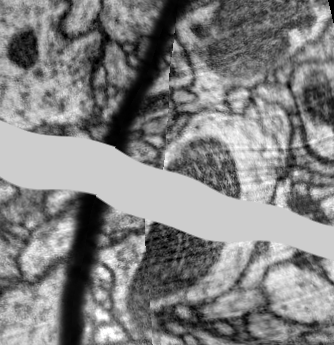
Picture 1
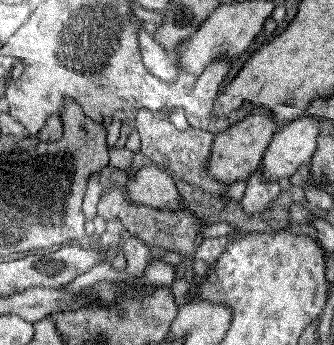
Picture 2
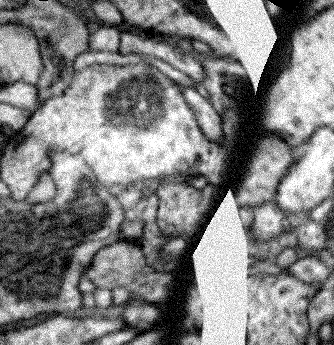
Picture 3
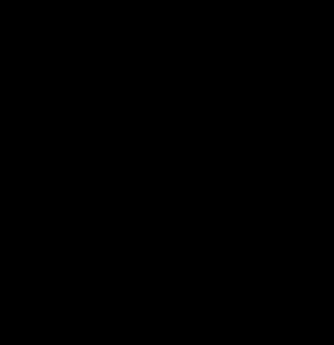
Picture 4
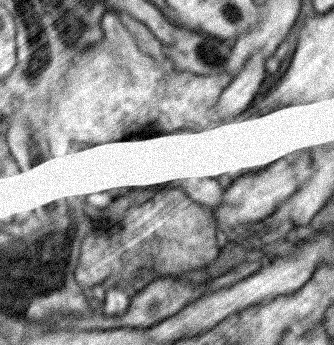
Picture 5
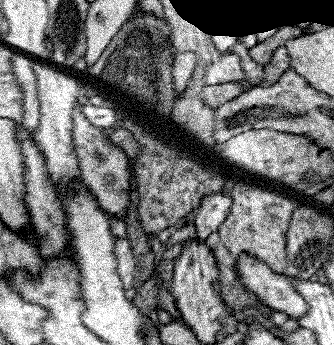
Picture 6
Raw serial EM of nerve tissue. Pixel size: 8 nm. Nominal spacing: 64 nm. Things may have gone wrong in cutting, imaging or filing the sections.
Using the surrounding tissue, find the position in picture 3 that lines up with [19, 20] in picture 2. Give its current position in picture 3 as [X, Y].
[48, 96]

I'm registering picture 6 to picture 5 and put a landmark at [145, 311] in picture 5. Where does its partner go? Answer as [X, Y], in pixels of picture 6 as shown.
[89, 145]

